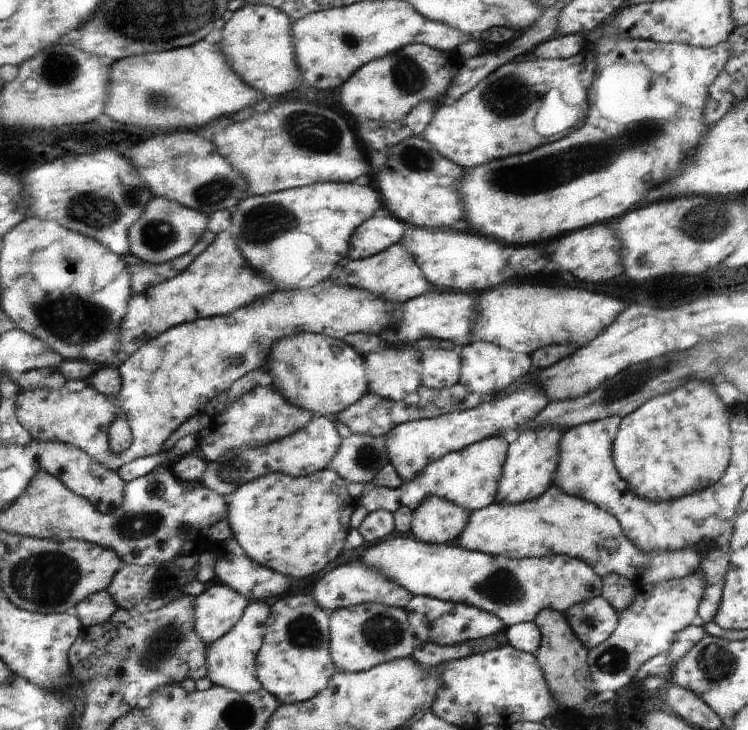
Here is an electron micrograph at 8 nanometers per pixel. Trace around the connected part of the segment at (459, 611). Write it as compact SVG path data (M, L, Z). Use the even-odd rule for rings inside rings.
M415 595L403 609L410 615L416 636L424 642L434 642L440 646L454 646L470 640L480 641L498 632L502 633L506 629L506 624L496 618L496 615L488 614L488 611L480 610L479 607L470 606L468 603Z

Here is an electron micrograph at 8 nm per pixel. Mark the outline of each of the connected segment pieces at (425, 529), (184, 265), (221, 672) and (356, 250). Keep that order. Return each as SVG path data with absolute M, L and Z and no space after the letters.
M430 497L414 512L411 533L420 542L441 545L462 536L471 511L444 498Z
M208 228L204 238L198 242L190 253L183 254L182 257L161 264L141 261L140 264L131 266L135 292L146 294L153 286L158 286L160 282L166 282L183 273L195 262L195 258L199 257L215 241L215 238L215 234L210 232L210 228Z
M251 601L243 618L218 640L206 645L207 677L214 685L248 694L262 688L256 676L256 657L260 652L266 634L266 619L270 616L270 606L263 601Z
M382 211L355 230L349 257L360 260L382 253L392 245L400 244L409 229L407 223Z

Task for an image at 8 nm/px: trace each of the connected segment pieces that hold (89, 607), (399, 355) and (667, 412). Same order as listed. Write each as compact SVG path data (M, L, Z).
M108 590L95 594L94 597L88 598L87 601L80 602L77 605L75 614L79 615L84 627L96 626L110 621L120 608L121 606Z
M384 345L365 359L370 392L379 398L402 400L421 385L422 363L417 348L391 348Z
M690 380L679 389L655 396L634 413L623 416L612 448L612 462L618 476L631 486L640 498L668 502L716 484L724 476L731 460L731 415L726 403L716 394L711 381Z

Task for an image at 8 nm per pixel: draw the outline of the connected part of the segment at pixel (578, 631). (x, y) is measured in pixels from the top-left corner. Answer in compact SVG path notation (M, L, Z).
M600 596L571 606L566 617L580 642L591 651L615 632L616 622L619 622L616 611L607 599Z

